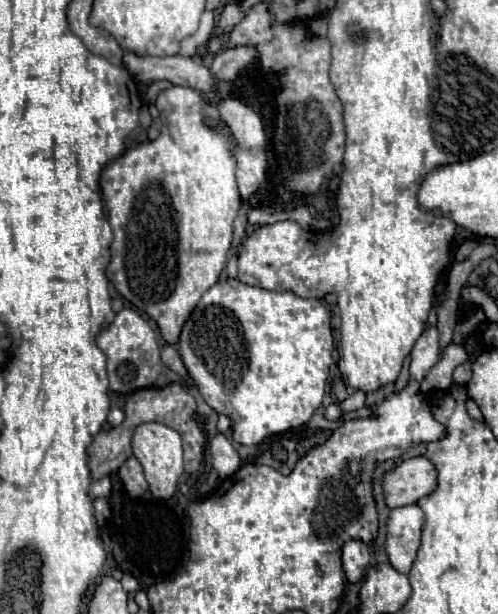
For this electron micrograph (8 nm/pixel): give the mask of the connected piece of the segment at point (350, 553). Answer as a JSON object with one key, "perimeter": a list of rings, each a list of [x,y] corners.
{"perimeter":[[[349,540],[343,546],[341,558],[343,558],[343,570],[345,570],[345,576],[347,576],[347,582],[349,584],[361,582],[365,568],[369,564],[369,558],[371,558],[369,548],[361,540]]]}

